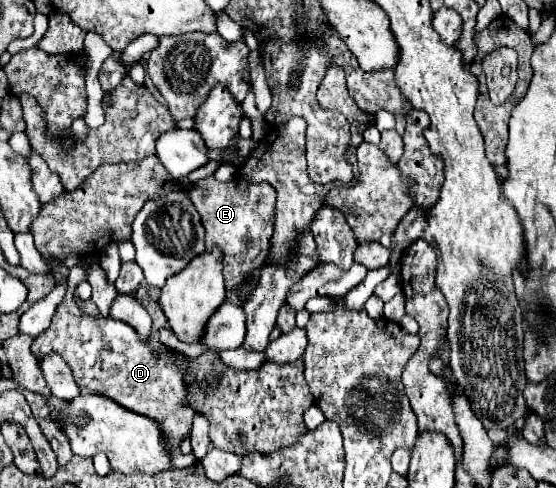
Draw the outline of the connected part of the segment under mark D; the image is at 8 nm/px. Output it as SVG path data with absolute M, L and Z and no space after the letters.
M69 284L69 296L57 308L51 326L33 340L31 352L41 358L49 352L61 352L65 362L75 374L75 382L83 396L101 394L109 396L119 406L147 416L159 424L165 448L175 452L185 438L191 436L191 424L195 412L185 404L185 368L177 368L171 358L171 350L157 338L139 340L139 336L115 318L85 316L73 300L73 284Z

